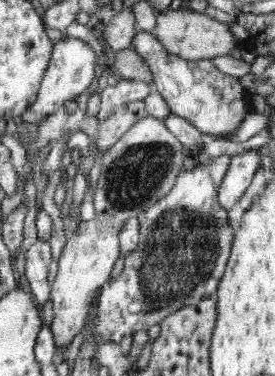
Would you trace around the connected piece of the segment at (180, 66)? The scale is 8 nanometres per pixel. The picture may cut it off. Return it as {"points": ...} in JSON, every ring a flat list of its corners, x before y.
{"points":[[137,30,134,34,133,49,150,67,157,91,166,101,168,109,186,119,205,136,233,136,239,123,253,111,254,101,239,79,219,71,212,60,189,61,175,57,167,52,154,34,145,30]]}

